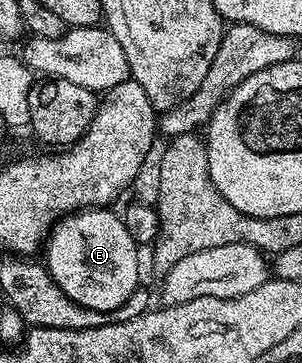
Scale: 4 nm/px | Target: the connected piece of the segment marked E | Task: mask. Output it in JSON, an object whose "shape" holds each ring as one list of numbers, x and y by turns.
{"shape":[[84,209,65,215,51,229,45,244,45,266,53,281,85,309,126,308,131,287,139,283,139,251,134,237,111,209]]}

